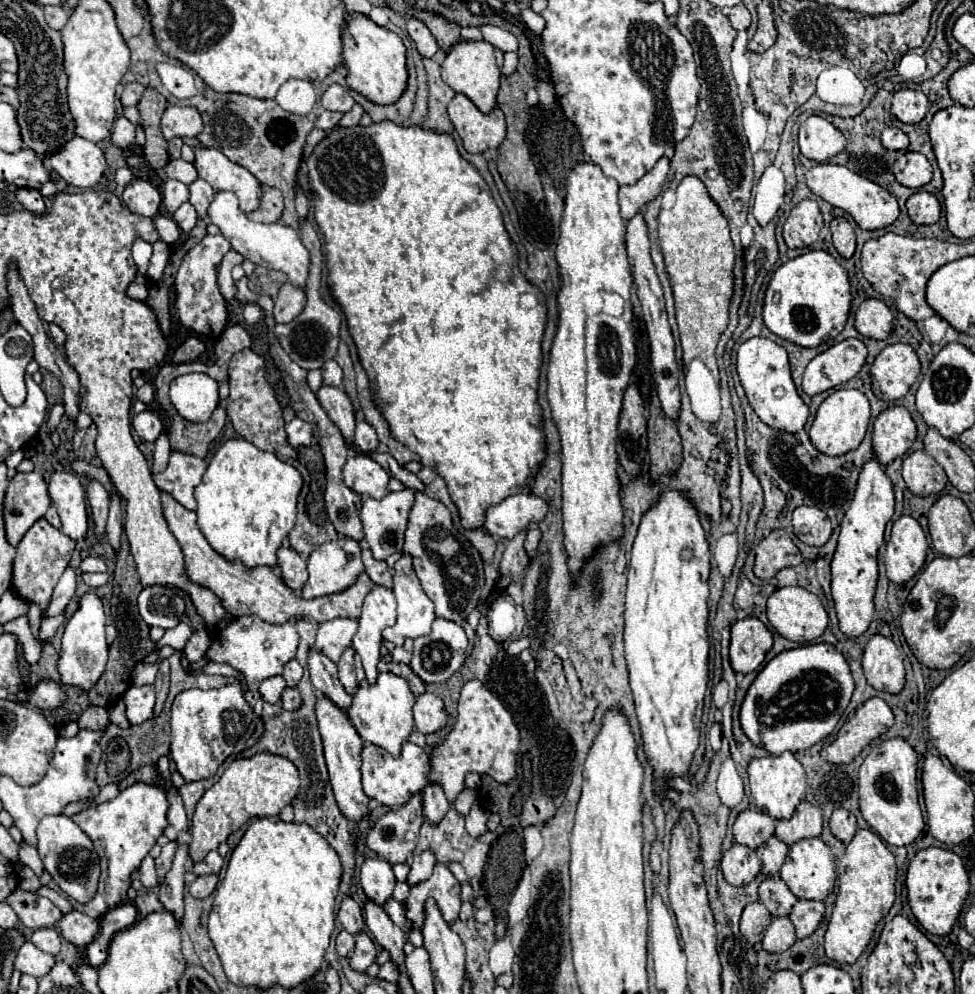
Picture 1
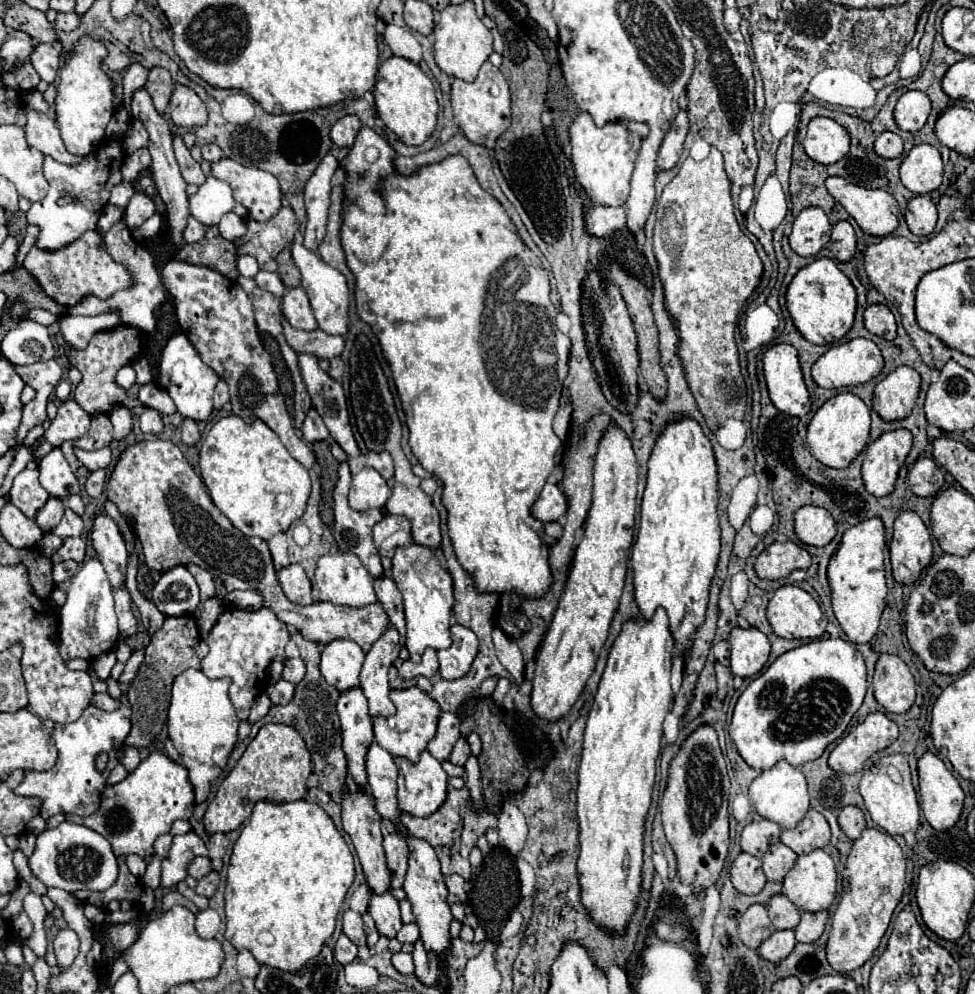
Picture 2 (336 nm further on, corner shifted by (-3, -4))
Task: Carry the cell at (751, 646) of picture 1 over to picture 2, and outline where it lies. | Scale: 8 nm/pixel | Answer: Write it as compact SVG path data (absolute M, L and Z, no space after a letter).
M733 628L729 634L731 672L741 678L757 674L769 658L769 638L757 628Z

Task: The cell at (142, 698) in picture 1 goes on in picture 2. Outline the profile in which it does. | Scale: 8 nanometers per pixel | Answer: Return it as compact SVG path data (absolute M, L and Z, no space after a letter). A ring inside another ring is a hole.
M121 704L113 712L99 710L95 706L89 706L79 720L71 724L55 724L53 740L59 750L57 764L47 772L25 772L23 782L15 788L15 794L27 796L27 798L39 798L41 800L41 816L43 820L49 820L55 814L77 814L77 816L91 816L99 808L101 794L105 790L105 782L113 766L117 764L117 754L123 748L123 740L131 730L131 708L127 704ZM99 752L109 754L107 770L101 774L95 770L95 756Z

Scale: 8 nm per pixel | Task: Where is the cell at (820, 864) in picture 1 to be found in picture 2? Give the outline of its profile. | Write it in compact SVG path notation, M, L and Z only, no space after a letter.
M813 850L797 858L783 880L783 894L803 912L827 910L837 892L837 870L825 850Z

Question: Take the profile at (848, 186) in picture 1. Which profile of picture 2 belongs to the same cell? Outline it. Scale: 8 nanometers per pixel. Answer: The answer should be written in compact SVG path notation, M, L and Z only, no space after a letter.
M829 176L825 186L865 234L887 236L897 228L899 206L889 192L861 188L841 176Z

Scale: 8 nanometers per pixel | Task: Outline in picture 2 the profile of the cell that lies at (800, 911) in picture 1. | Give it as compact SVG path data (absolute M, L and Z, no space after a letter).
M825 910L813 912L813 914L803 912L801 922L795 928L797 942L815 942L823 934L825 924L827 924L827 912Z

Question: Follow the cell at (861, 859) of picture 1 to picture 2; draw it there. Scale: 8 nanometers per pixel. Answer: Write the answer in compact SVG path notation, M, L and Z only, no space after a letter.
M865 828L861 838L853 842L841 884L843 884L843 894L831 918L827 960L833 970L845 974L861 968L877 950L889 926L891 914L903 896L905 854L901 846L883 830Z

